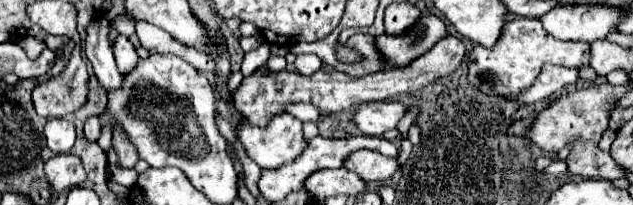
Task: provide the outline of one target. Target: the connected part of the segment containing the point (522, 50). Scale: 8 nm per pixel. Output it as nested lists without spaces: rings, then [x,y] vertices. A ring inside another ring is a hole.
[[[516,18],[504,24],[502,38],[492,48],[474,46],[468,58],[468,80],[488,96],[508,96],[530,86],[542,64],[580,68],[582,64],[590,64],[590,46],[586,42],[564,42],[546,34],[538,18]]]

